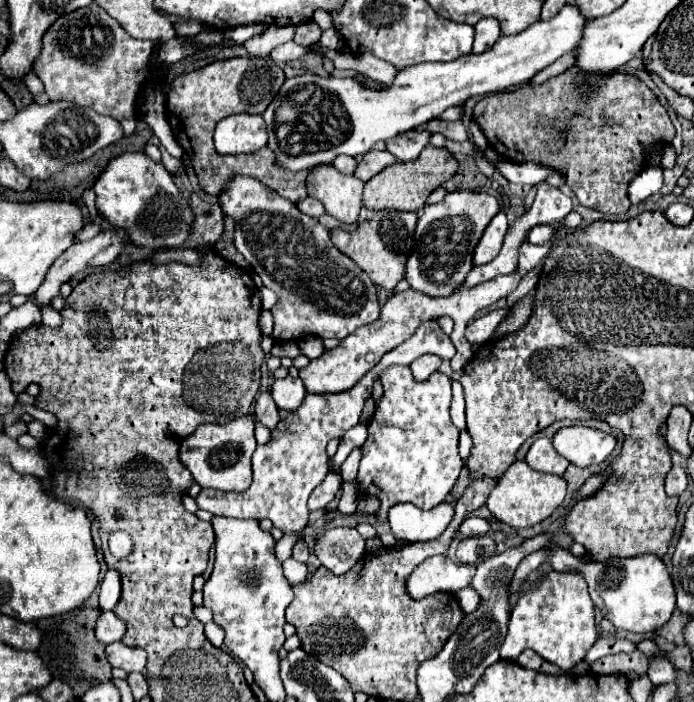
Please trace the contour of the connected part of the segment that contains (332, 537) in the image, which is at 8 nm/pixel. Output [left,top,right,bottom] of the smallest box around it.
[314,528,366,574]

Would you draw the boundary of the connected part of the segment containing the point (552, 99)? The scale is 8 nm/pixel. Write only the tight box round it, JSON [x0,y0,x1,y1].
[472,68,676,214]

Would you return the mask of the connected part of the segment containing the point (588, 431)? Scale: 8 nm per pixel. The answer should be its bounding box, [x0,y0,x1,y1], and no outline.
[552,426,616,468]

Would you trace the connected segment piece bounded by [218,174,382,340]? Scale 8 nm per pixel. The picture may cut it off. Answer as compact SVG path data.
M232 176L218 198L224 214L234 218L234 244L248 260L264 286L274 290L278 304L274 314L274 340L300 340L302 336L346 338L352 330L380 316L378 288L348 256L334 248L328 230L312 216L304 216L296 204L284 200L252 176Z

